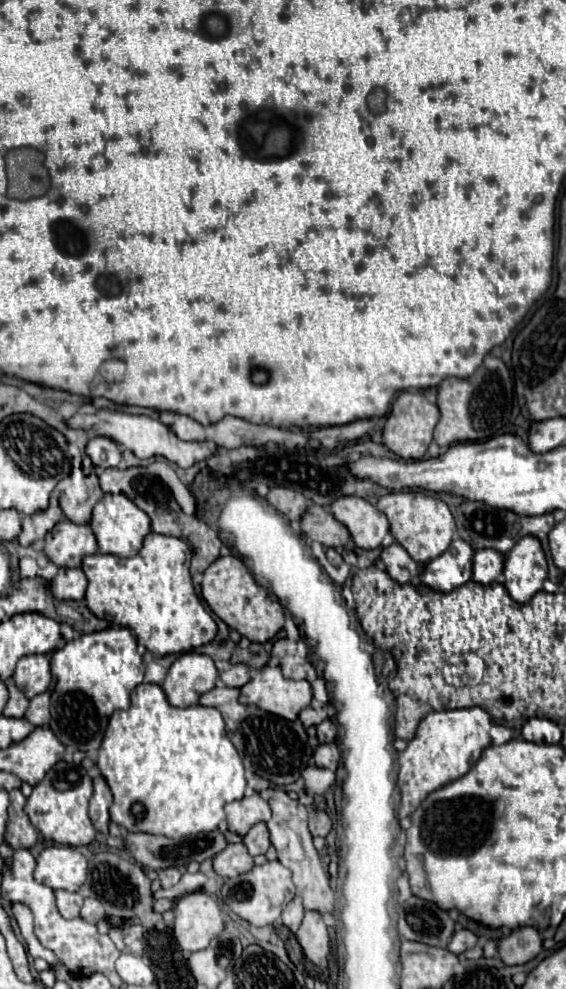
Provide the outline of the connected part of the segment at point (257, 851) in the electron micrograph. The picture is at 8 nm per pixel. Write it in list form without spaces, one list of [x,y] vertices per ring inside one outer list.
[[[257,823],[251,827],[251,831],[243,837],[245,847],[251,855],[263,855],[269,849],[269,829],[265,823]]]

